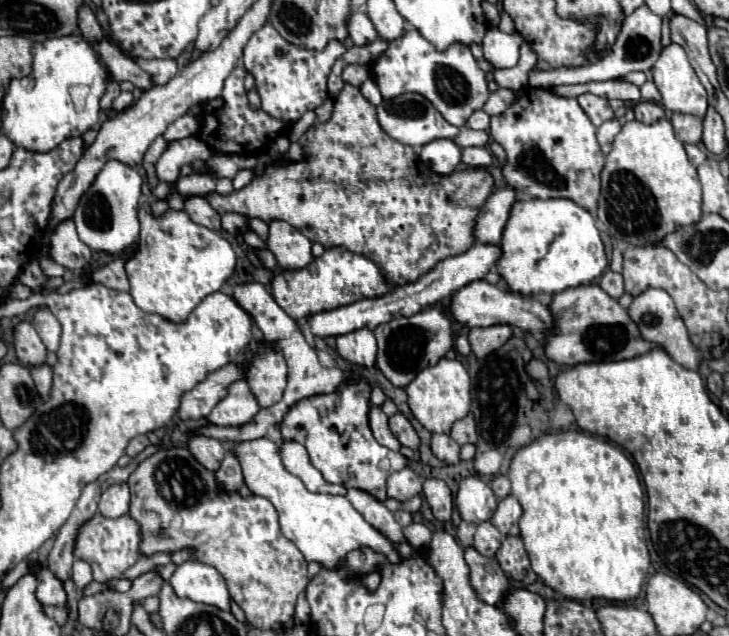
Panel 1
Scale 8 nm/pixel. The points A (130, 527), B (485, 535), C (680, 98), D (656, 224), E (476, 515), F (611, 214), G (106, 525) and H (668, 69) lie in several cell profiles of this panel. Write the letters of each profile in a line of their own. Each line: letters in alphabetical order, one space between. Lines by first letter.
A G
B
C H
D F
E

